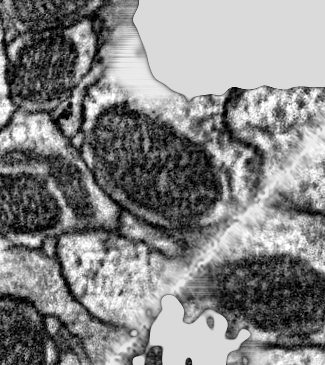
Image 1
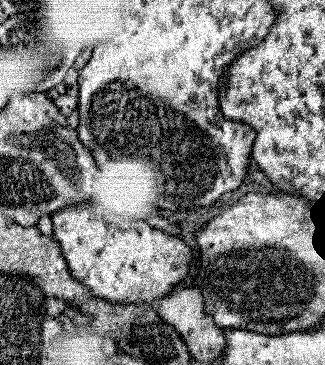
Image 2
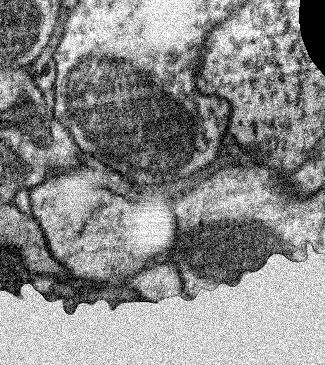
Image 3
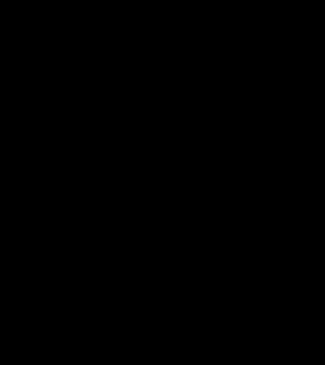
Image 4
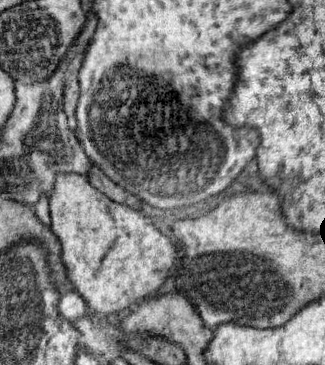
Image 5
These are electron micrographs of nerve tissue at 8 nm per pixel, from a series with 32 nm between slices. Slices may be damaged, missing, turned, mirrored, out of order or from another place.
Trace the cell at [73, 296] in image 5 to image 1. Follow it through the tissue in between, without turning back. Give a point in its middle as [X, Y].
[53, 327]

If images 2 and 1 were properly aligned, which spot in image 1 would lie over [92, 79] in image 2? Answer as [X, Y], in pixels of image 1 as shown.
[99, 98]

